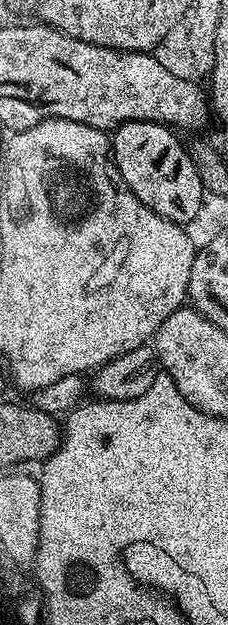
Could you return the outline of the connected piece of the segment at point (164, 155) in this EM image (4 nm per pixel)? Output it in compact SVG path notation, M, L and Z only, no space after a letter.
M128 120L117 125L112 133L111 155L129 189L155 214L182 225L184 220L193 216L193 212L197 212L197 200L201 200L197 172L193 172L193 164L185 160L185 152L177 148L177 140L173 140L169 132L161 132L161 128L153 128L153 124Z

